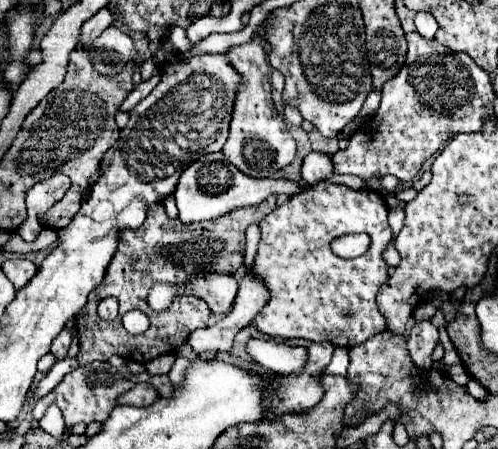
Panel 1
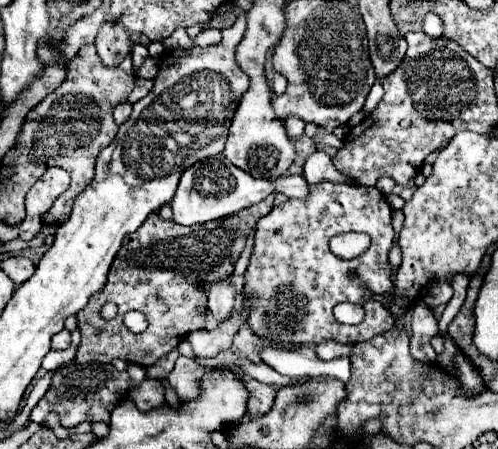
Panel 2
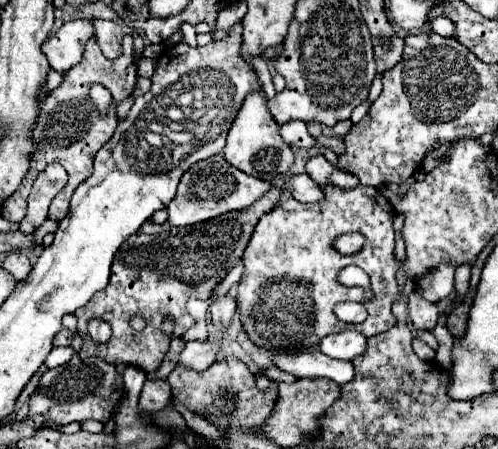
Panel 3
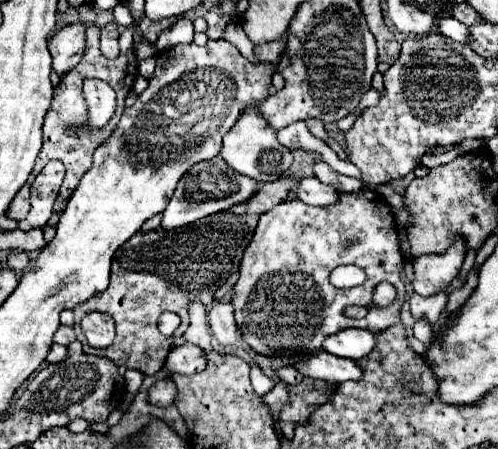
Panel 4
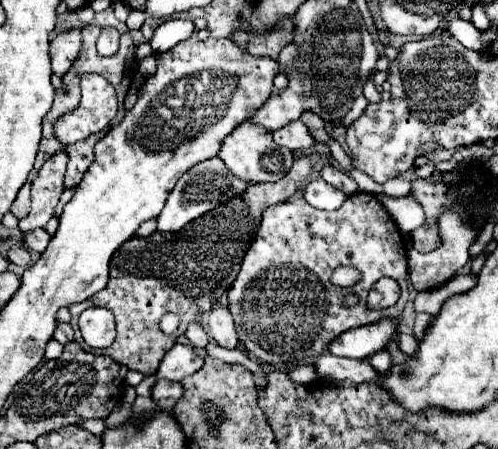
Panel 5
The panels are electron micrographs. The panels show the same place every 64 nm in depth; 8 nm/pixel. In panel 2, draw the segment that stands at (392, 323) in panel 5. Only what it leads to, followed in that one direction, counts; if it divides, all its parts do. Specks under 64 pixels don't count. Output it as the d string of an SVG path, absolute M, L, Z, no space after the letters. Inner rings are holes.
M326 340L322 344L318 344L314 348L316 356L320 356L320 360L332 360L336 356L350 356L352 354L352 348L354 344L340 344L340 342L332 342L332 340Z

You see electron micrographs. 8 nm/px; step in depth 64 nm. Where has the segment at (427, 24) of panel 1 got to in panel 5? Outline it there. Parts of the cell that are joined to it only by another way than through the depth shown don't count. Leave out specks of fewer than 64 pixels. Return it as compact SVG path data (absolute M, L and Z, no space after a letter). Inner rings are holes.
M452 18L452 20L446 20L444 28L448 30L448 34L452 38L456 38L462 46L466 48L472 48L472 50L482 50L482 44L480 44L480 32L474 24L466 22L466 20L460 20L460 18Z

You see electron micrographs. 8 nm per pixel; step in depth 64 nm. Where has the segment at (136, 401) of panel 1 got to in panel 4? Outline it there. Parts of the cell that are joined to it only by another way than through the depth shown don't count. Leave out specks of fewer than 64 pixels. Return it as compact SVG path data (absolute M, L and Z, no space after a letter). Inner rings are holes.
M170 378L158 380L154 386L148 388L148 402L154 406L166 408L174 404L174 398L176 398L176 384Z

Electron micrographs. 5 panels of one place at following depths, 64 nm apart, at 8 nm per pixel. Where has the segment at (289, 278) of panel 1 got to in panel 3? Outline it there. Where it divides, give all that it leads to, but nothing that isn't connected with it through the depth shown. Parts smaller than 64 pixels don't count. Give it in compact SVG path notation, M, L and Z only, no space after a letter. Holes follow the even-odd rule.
M330 184L320 186L324 192L324 200L318 200L316 204L302 204L294 198L284 200L272 212L264 214L260 222L256 224L256 230L250 238L250 244L242 256L244 260L244 274L238 286L238 302L240 302L240 320L244 330L248 332L250 340L270 348L270 350L300 350L300 348L312 348L318 346L320 340L328 334L334 332L344 332L344 330L356 330L364 334L366 338L376 336L380 332L386 332L396 324L394 314L390 312L392 302L400 294L400 286L396 282L396 272L400 268L400 262L394 258L394 228L392 228L392 218L394 218L394 208L388 202L388 198L382 196L378 188L372 186L362 186L358 184L356 188L344 190L336 188ZM348 232L360 232L366 236L366 244L360 252L352 256L342 256L336 252L332 246L334 238L348 234ZM356 264L360 266L368 276L370 284L374 290L374 300L366 302L364 300L364 290L362 288L348 288L338 282L338 274L342 268ZM338 302L366 302L368 318L362 324L346 324L340 322L334 316L334 306Z

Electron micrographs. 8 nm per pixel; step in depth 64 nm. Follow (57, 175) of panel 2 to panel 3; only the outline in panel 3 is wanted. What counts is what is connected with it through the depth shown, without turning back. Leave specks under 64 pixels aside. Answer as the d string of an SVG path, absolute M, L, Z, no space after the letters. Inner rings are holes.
M50 164L34 182L28 196L28 214L20 222L22 234L32 234L48 216L48 206L52 198L66 186L68 174L60 164Z

